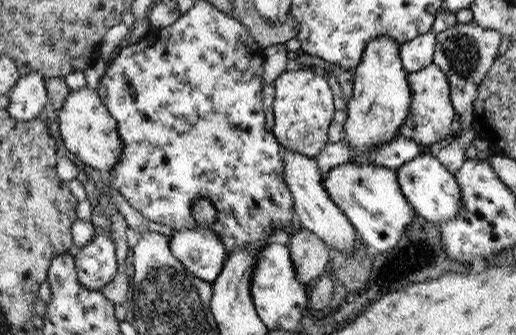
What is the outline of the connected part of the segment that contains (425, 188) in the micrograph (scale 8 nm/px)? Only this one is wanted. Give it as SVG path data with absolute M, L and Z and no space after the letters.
M434 151L421 154L398 168L398 182L415 212L429 223L459 218L463 206L462 187L458 179L437 159Z

